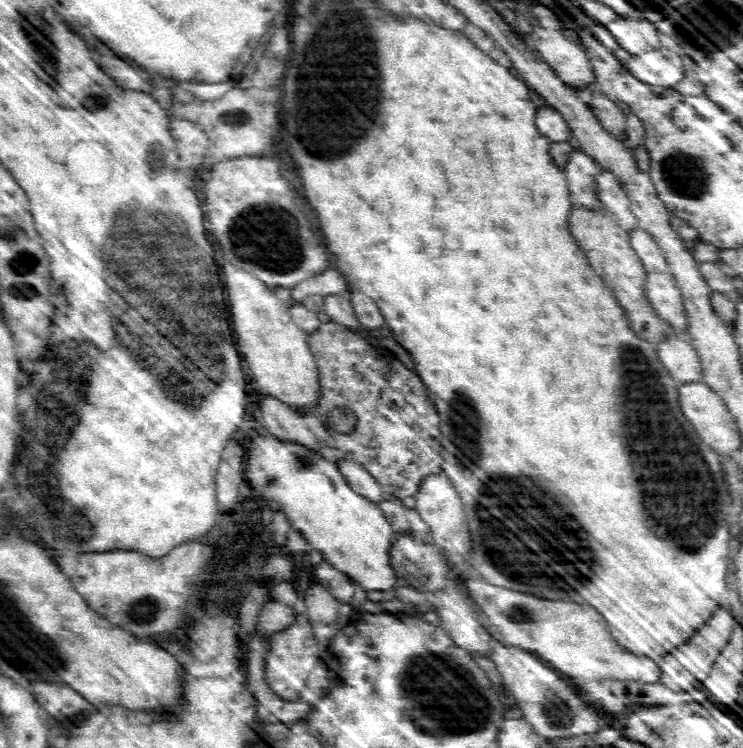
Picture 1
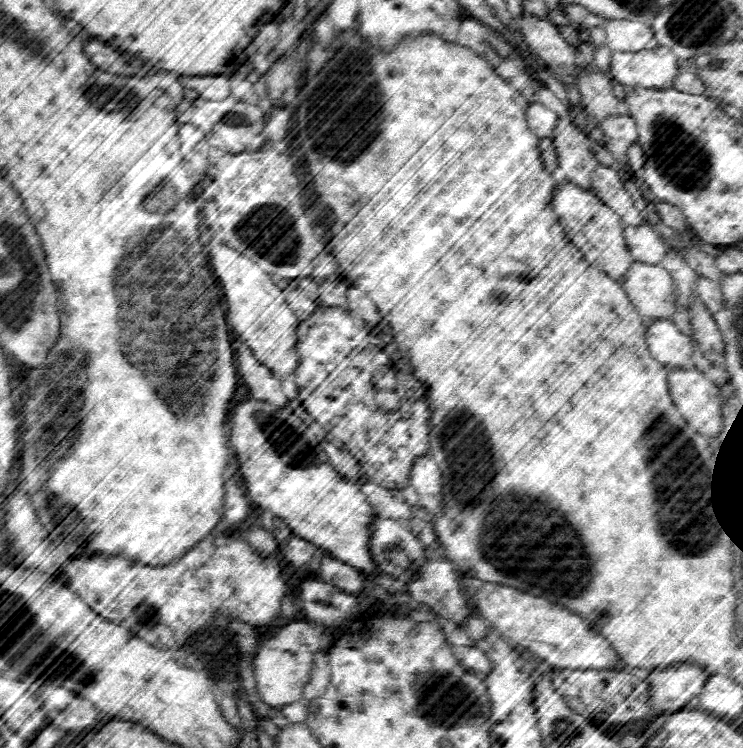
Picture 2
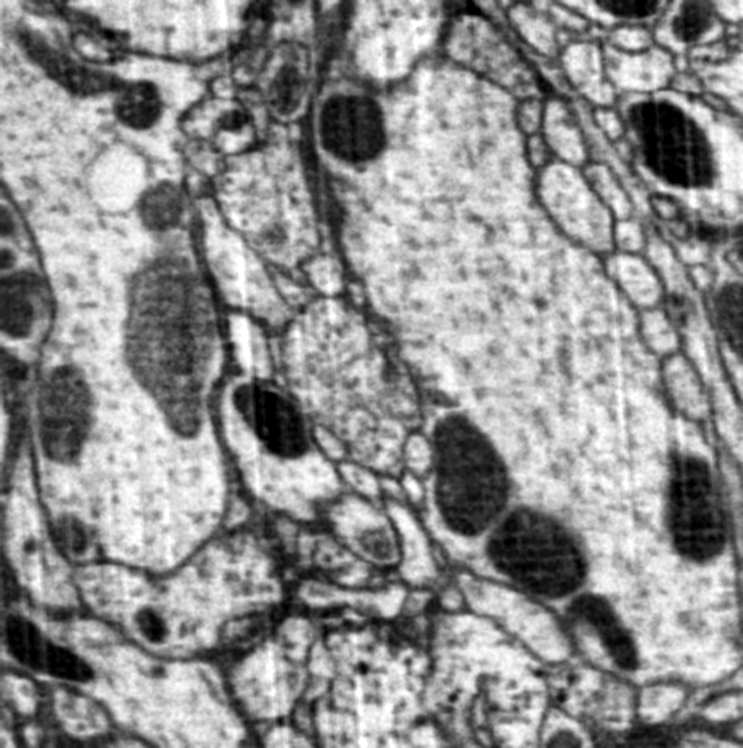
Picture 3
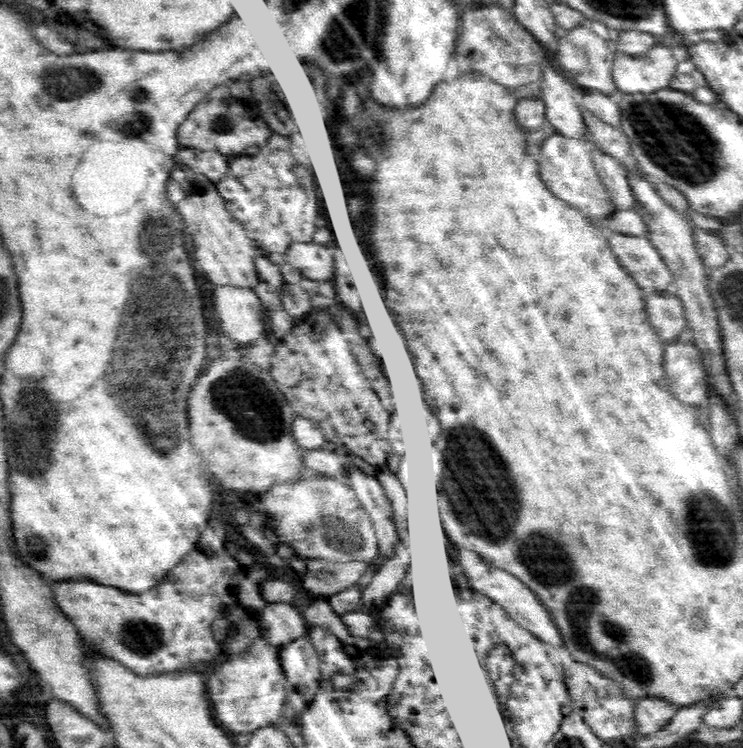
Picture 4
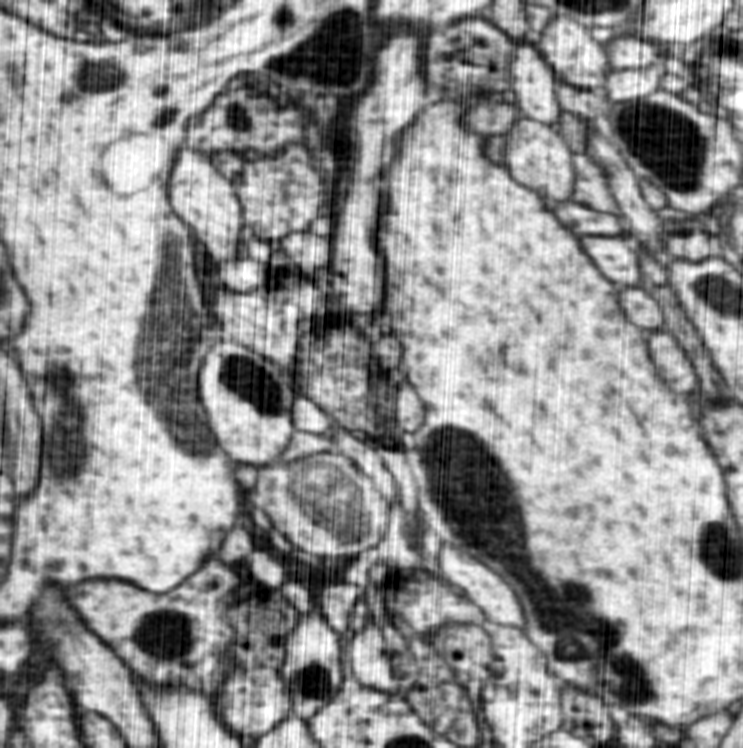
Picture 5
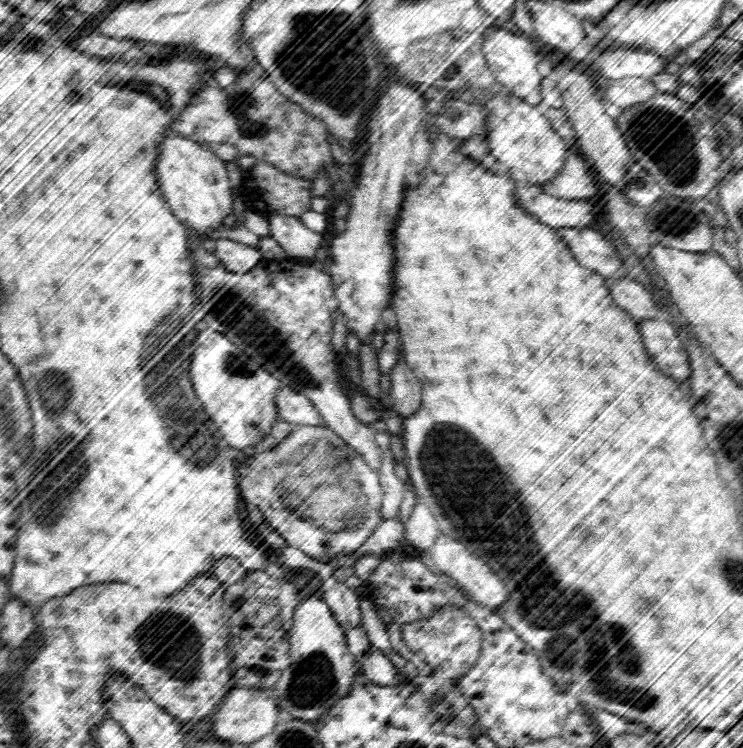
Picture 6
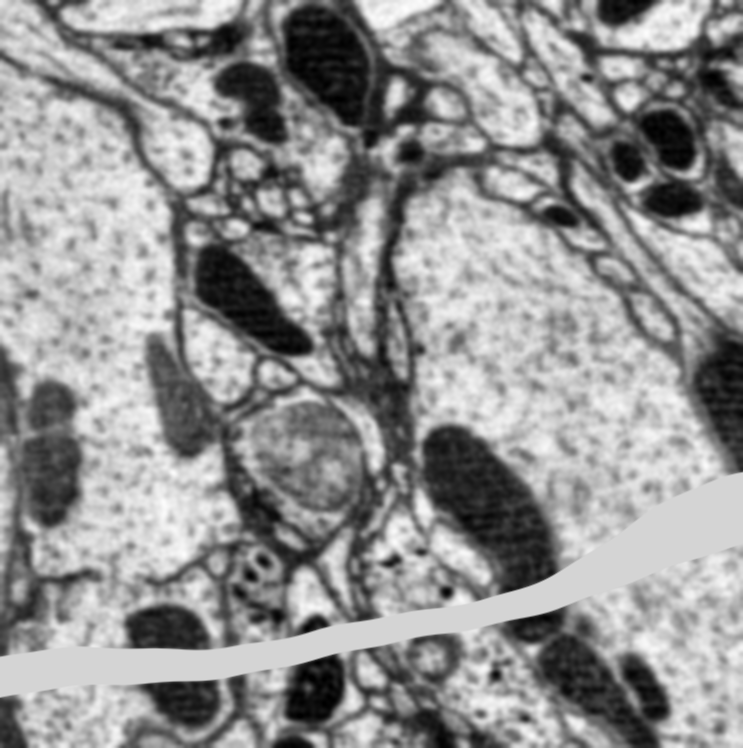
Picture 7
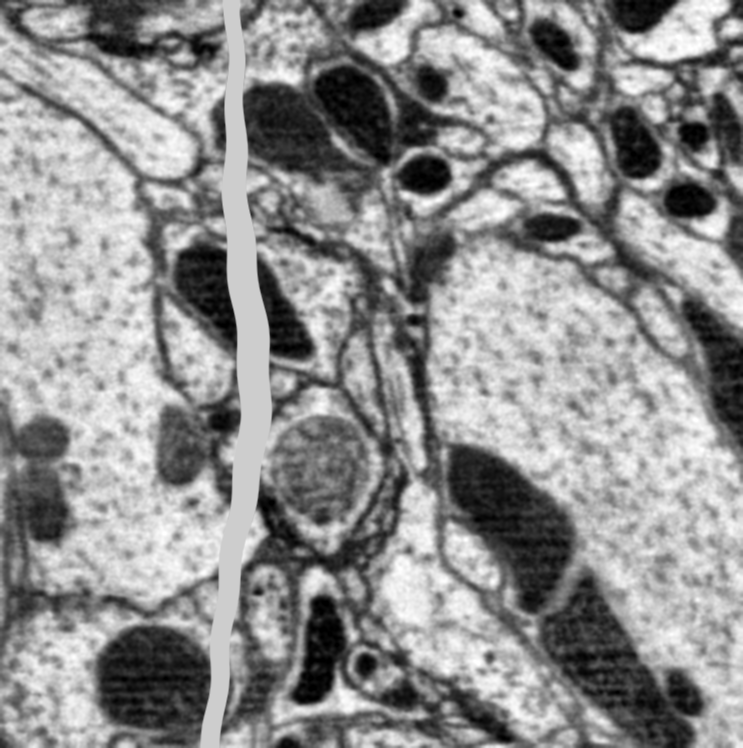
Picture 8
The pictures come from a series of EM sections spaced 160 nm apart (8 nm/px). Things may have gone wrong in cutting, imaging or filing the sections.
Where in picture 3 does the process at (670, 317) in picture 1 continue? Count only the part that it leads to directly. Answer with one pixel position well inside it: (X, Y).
(637, 277)

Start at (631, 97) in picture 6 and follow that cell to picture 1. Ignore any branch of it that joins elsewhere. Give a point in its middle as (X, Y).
(660, 67)

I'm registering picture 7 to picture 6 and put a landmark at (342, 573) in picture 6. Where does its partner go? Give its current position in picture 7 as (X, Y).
(339, 558)

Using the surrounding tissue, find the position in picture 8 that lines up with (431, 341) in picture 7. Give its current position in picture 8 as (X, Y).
(449, 357)

